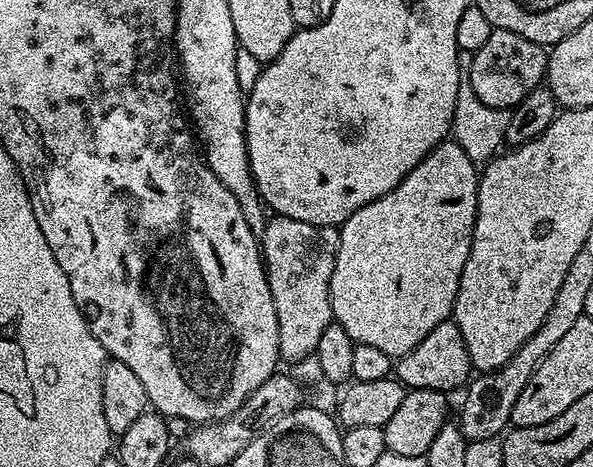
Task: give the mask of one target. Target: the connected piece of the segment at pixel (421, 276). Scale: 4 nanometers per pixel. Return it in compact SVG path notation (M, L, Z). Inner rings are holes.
M445 141L432 148L432 152L419 165L411 171L403 181L390 193L370 201L370 205L362 205L350 218L339 228L340 244L336 254L334 273L330 277L330 305L332 306L332 318L346 333L350 333L353 343L367 347L373 351L381 351L393 357L399 357L410 353L434 325L445 322L452 314L452 306L458 293L458 285L462 277L462 269L470 257L472 248L472 234L476 224L476 210L478 209L478 178L477 164L466 157L466 152L455 141Z

